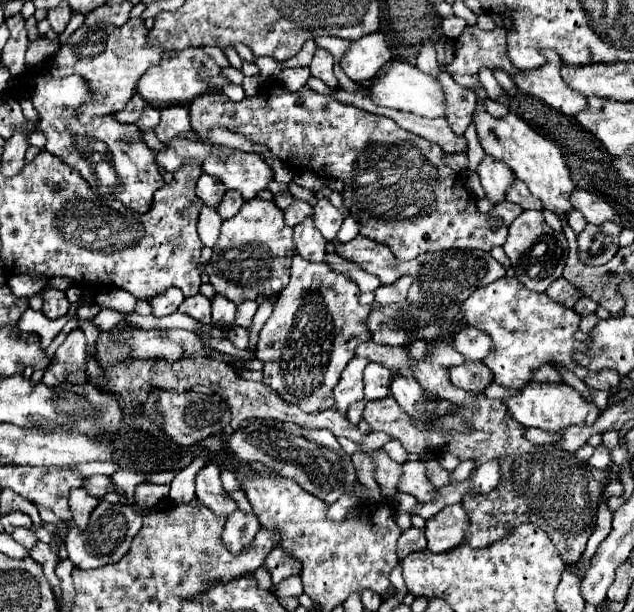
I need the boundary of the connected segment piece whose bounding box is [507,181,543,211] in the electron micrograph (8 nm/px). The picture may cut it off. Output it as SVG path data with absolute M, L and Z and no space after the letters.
M515 181L515 183L509 187L507 195L509 195L509 197L507 197L507 201L517 203L517 205L521 205L523 209L543 211L541 201L537 201L537 197L533 197L533 195L529 193L529 189L525 189L525 183L521 183L521 181Z

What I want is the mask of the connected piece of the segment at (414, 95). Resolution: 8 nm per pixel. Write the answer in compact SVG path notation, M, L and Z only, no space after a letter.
M393 61L381 77L371 81L369 97L375 105L391 107L397 111L409 111L409 113L423 115L423 117L443 117L445 115L441 83L433 79L431 75L419 71L415 65L409 65L403 61Z

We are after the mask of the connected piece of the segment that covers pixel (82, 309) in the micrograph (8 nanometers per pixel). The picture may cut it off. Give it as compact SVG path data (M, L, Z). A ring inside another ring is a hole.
M84 303L77 310L77 316L79 319L93 319L101 310L101 307L96 303Z

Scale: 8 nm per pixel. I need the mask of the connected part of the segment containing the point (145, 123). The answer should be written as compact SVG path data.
M145 105L143 109L143 115L139 117L139 121L135 123L139 127L139 131L145 131L145 129L151 129L159 123L159 109L153 109L153 105Z

